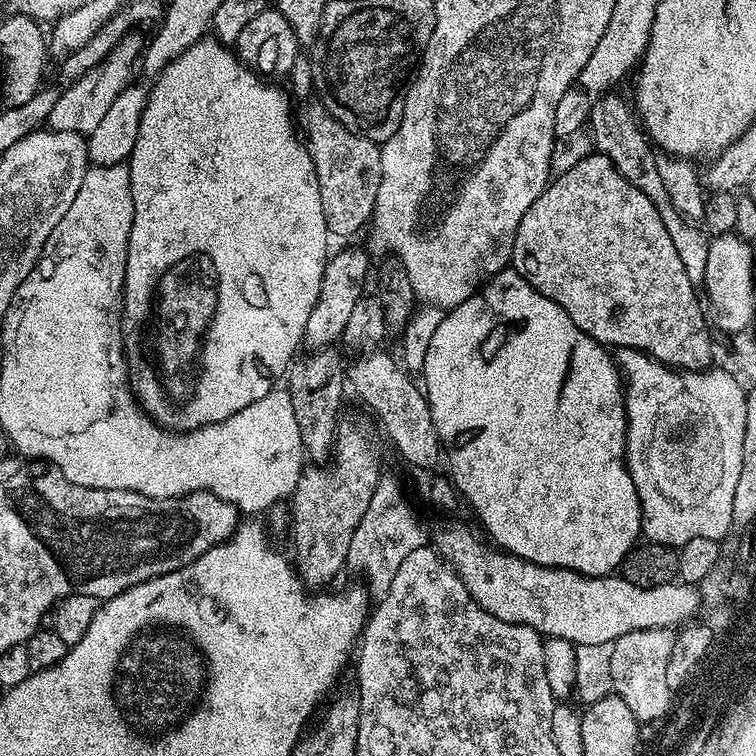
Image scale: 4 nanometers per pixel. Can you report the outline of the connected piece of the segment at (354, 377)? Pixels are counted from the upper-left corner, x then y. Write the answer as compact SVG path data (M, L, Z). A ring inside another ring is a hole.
M370 350L363 353L348 368L348 382L354 386L363 402L374 412L383 430L402 454L403 458L418 468L432 468L442 460L442 445L430 418L428 400L421 387L410 380L409 373L400 362L384 352Z

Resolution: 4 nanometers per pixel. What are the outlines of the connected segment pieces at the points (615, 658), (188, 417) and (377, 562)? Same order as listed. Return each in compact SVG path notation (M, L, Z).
M655 628L622 634L622 638L612 644L612 691L630 706L630 714L634 714L641 725L648 726L651 720L663 721L673 711L673 689L666 683L666 665L670 662L670 650L674 650L675 641L673 629Z
M205 38L194 42L178 58L174 58L169 64L160 71L159 76L155 77L148 93L148 101L142 110L142 122L138 126L138 142L134 142L134 150L128 157L126 163L130 170L130 190L134 198L134 222L130 226L130 242L128 243L128 253L126 254L126 274L124 275L124 300L120 304L120 337L124 343L124 363L128 365L128 382L137 404L160 425L174 432L189 432L195 428L201 428L207 424L217 424L230 414L238 414L238 410L246 410L246 406L258 404L268 399L268 393L272 391L276 380L287 373L294 357L301 351L304 343L304 331L306 321L310 318L310 310L318 302L318 294L322 286L324 277L324 267L328 265L330 251L328 252L328 240L330 233L326 226L326 217L322 214L322 198L318 194L318 178L314 170L312 156L308 152L307 143L303 139L296 137L296 128L292 125L292 108L288 105L288 100L284 97L284 92L280 88L275 88L275 83L269 82L265 77L252 71L248 65L241 62L239 56L229 45L220 43L215 38Z
M381 475L370 497L370 506L366 506L366 514L362 514L362 522L358 522L354 538L350 538L347 567L364 575L369 597L379 598L390 590L390 582L394 582L394 574L398 574L398 566L402 566L402 561L414 550L425 547L425 544L424 524L412 509L403 486L392 476Z

